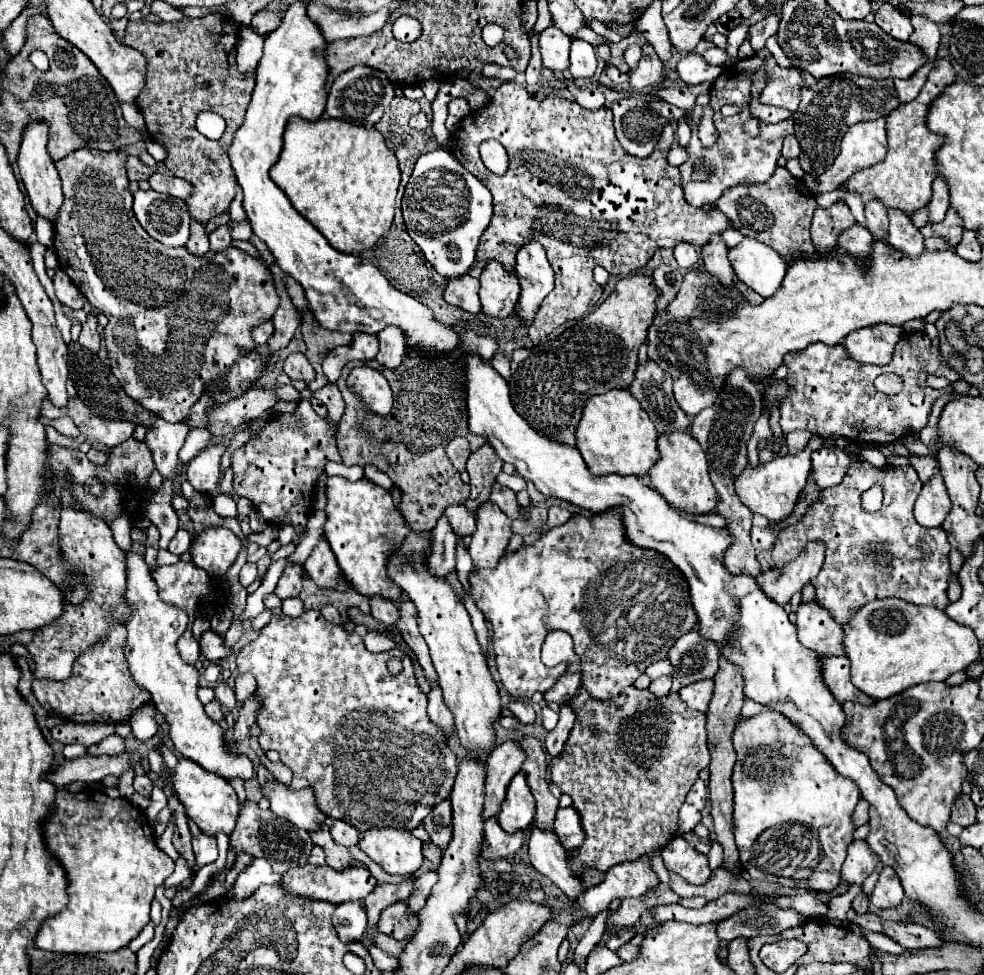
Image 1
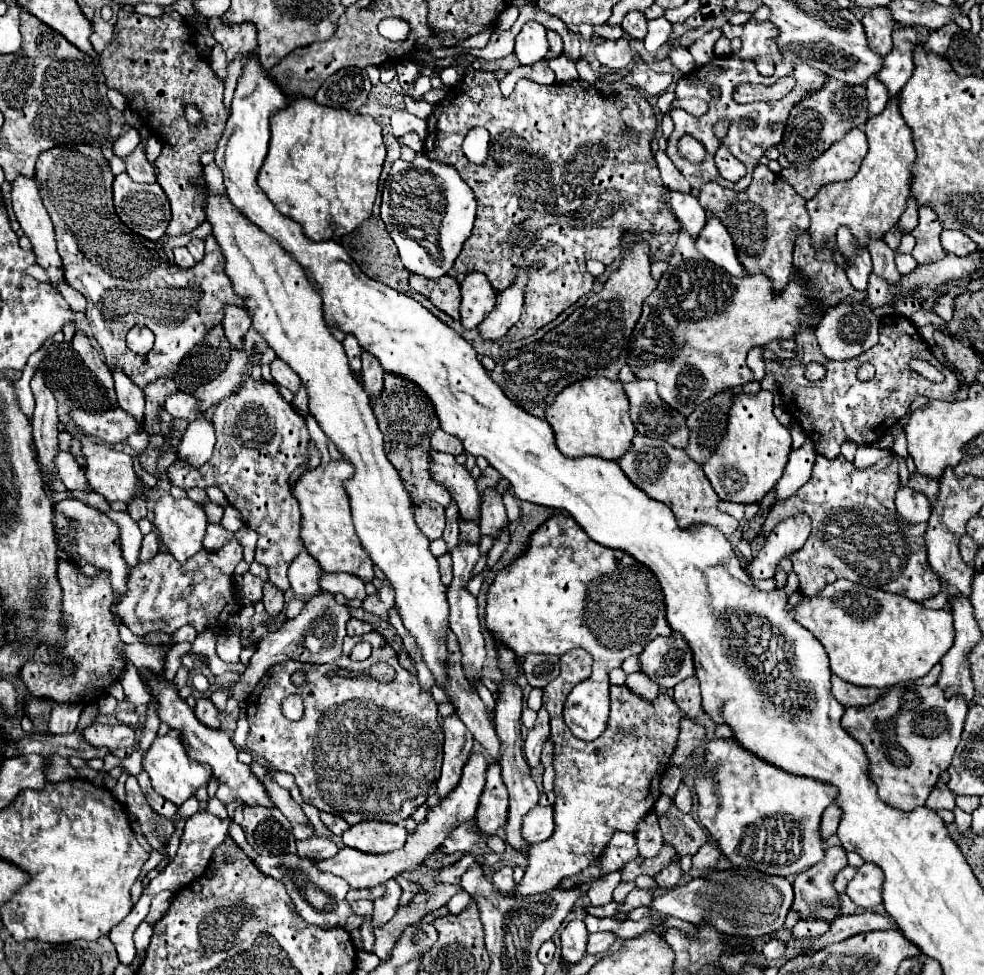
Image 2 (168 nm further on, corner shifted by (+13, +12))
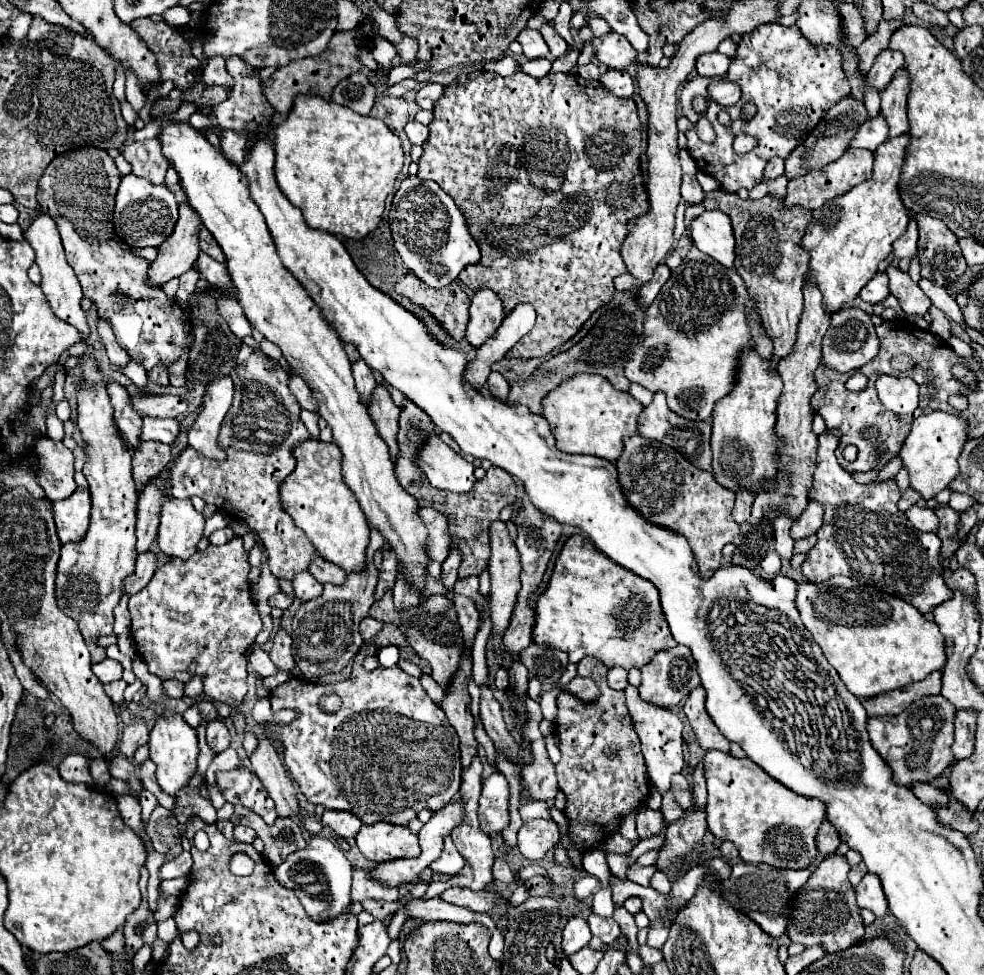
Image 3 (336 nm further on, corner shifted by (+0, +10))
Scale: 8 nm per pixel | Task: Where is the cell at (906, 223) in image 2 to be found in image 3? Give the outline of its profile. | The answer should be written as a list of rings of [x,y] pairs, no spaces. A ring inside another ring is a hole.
[[[914,217],[910,219],[910,225],[902,237],[902,241],[894,243],[894,257],[904,259],[904,257],[914,257],[918,251],[918,223]]]

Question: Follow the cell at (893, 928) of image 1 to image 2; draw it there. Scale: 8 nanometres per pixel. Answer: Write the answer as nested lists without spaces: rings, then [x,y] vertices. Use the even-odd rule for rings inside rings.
[[[863,911],[863,913],[855,913],[855,915],[839,915],[833,923],[831,929],[813,939],[813,943],[809,943],[811,951],[821,951],[831,943],[839,943],[847,937],[853,937],[857,933],[865,933],[865,931],[885,931],[885,929],[893,929],[895,923],[887,917],[887,915],[879,915],[873,911]]]

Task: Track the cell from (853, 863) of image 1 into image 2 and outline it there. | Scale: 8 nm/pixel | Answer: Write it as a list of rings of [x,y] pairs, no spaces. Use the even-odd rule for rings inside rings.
[[[825,847],[825,859],[819,865],[809,867],[807,871],[799,873],[793,881],[793,905],[791,911],[795,911],[799,915],[801,921],[805,919],[823,919],[823,921],[833,921],[841,915],[841,901],[839,901],[839,893],[833,889],[833,879],[837,875],[837,871],[841,871],[843,867],[847,867],[847,857],[845,857],[845,849],[843,847]]]

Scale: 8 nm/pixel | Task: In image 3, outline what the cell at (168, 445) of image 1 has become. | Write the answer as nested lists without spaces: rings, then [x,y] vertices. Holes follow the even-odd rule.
[[[102,319],[98,321],[98,333],[100,333],[100,339],[102,339],[102,343],[104,343],[104,349],[106,349],[106,353],[108,353],[108,359],[110,359],[114,365],[118,365],[118,367],[126,367],[132,359],[130,359],[130,355],[118,345],[118,341],[116,341],[110,325],[106,325],[106,321],[102,321]]]

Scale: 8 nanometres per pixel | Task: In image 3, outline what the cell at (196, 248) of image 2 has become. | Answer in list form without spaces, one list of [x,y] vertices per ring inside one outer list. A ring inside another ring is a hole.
[[[200,253],[198,261],[196,261],[196,267],[198,267],[200,273],[208,279],[210,285],[214,285],[214,287],[222,287],[222,289],[230,289],[230,291],[232,291],[230,295],[234,295],[230,275],[228,275],[228,271],[226,271],[226,267],[224,267],[222,263],[214,261],[214,259],[212,259],[210,255],[206,255],[206,253]]]

